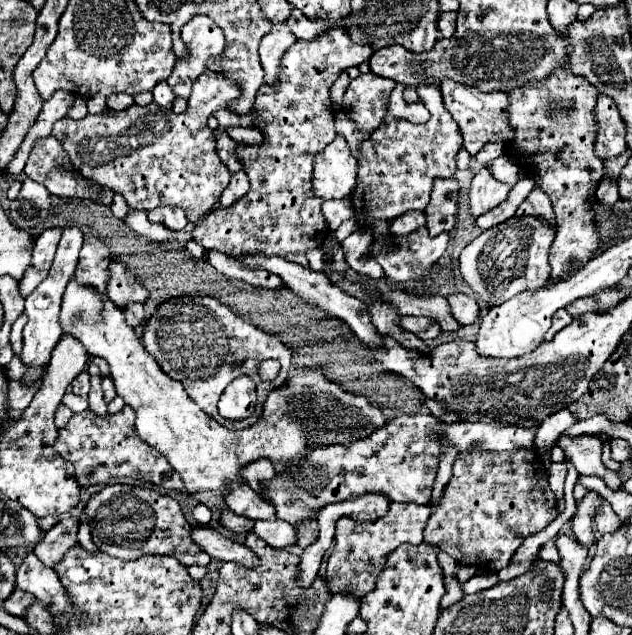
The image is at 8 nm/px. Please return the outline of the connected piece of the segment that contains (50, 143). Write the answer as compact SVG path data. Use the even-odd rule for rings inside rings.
M55 137L35 141L25 165L25 175L45 185L49 193L65 199L91 197L103 205L111 205L113 201L113 191L101 187L101 195L97 195L93 189L85 187L81 179L73 177L71 161Z

